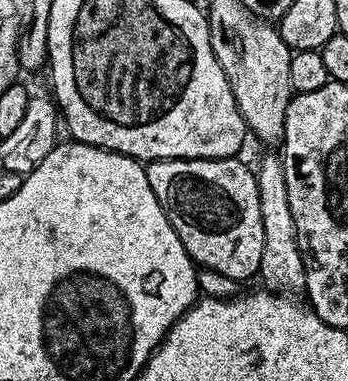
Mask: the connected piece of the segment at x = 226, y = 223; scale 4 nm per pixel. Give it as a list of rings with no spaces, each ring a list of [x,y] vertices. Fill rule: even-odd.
[[[242,158],[229,159],[156,159],[146,164],[149,185],[153,185],[153,193],[161,205],[161,209],[169,217],[177,237],[181,237],[181,245],[189,253],[189,257],[200,268],[208,267],[217,273],[225,273],[225,277],[233,277],[240,281],[258,276],[261,265],[261,245],[263,230],[261,229],[261,205],[257,193],[255,171],[242,163]]]

